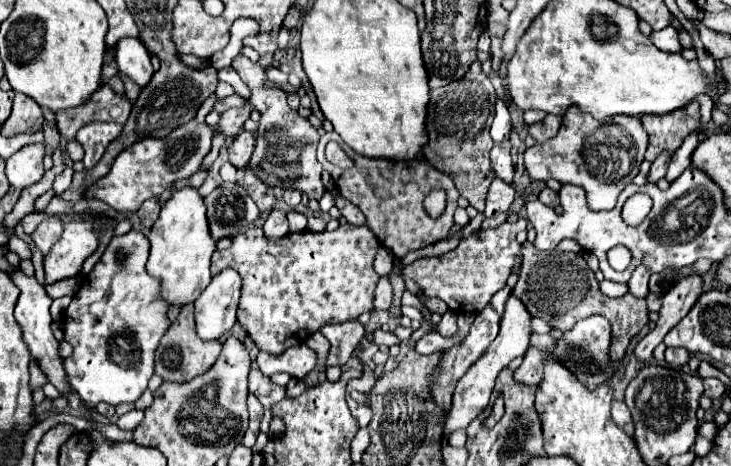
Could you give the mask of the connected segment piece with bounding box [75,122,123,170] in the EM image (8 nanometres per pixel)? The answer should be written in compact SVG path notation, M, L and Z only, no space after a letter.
M91 122L77 132L75 138L85 150L83 164L87 170L93 168L101 160L103 152L115 140L115 136L121 134L121 130L123 130L123 126L119 126L115 122Z

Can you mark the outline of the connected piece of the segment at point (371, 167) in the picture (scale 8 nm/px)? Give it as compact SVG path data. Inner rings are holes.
M325 132L319 140L317 160L331 174L339 194L343 198L347 198L349 202L353 202L365 214L367 226L371 228L371 232L375 232L375 236L387 250L391 250L397 258L401 258L411 250L419 250L419 248L425 248L429 244L435 244L435 242L447 238L447 234L453 226L453 212L457 208L457 198L459 198L459 192L447 174L435 172L435 168L431 168L431 164L427 164L421 158L417 158L413 162L371 160L371 158L363 158L363 156L355 154L351 148L347 148L345 152L355 162L355 166L341 170L325 160L323 150L329 140L335 140L337 144L341 142L337 132ZM435 188L441 188L447 192L447 208L441 218L429 218L423 208L425 196Z

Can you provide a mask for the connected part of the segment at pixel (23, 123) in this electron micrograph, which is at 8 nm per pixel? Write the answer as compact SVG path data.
M17 92L15 100L13 100L13 112L11 112L9 120L1 126L1 134L15 136L15 134L23 134L23 132L37 132L37 130L41 130L41 126L43 126L41 108L35 104L35 100Z

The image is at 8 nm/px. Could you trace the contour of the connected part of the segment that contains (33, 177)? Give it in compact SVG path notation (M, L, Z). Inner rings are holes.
M29 144L21 148L17 154L13 154L5 166L9 184L17 190L25 190L35 182L39 182L45 174L43 156L45 156L43 144Z

